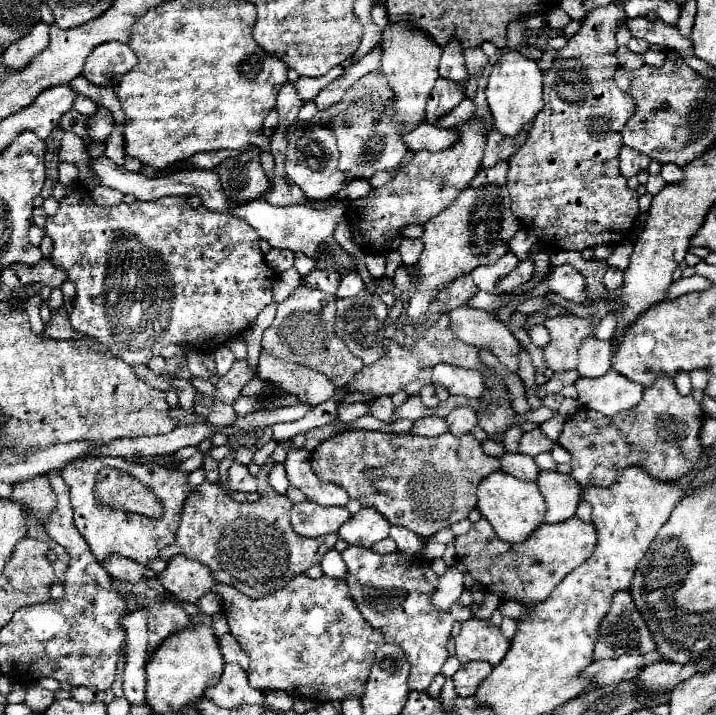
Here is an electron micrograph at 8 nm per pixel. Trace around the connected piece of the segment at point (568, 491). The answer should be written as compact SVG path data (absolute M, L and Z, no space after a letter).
M540 470L536 484L546 500L544 522L564 522L574 516L578 502L582 500L580 484L574 482L574 478L556 470Z

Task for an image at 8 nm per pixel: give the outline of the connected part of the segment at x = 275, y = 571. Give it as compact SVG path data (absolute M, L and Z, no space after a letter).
M202 482L186 500L176 540L162 550L160 560L170 562L174 556L186 556L208 566L216 582L234 586L254 600L270 596L294 576L320 564L322 556L338 540L336 534L318 538L298 536L290 526L290 508L292 502L272 488L262 492L258 502L236 502L218 484Z

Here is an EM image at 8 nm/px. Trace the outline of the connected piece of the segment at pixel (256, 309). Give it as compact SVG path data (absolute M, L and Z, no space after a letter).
M82 188L74 190L72 194L66 194L60 200L60 208L54 216L46 218L46 234L52 238L54 242L54 252L52 252L52 262L56 268L62 268L68 278L74 282L76 286L76 296L72 300L74 310L70 312L70 322L72 328L104 346L110 348L110 352L114 356L118 356L120 360L124 360L126 364L146 364L152 356L158 356L160 348L168 346L168 344L192 344L195 349L204 350L204 348L214 348L212 350L205 349L205 353L216 350L218 346L222 346L224 342L240 336L252 322L254 318L272 302L272 286L278 278L278 274L266 266L264 256L260 252L260 238L258 234L254 234L252 226L246 226L246 222L232 218L230 214L220 214L220 212L212 212L204 206L198 208L190 208L188 206L188 198L160 198L154 202L132 202L132 204L118 204L118 206L110 206L110 208L102 208L98 204L94 204L94 200L90 198L90 194Z

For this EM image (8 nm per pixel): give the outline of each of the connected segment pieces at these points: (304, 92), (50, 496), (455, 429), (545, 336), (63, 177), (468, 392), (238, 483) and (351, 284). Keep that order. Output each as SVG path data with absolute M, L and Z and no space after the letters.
M344 62L342 66L336 66L334 70L330 70L330 72L324 74L324 76L318 76L318 78L298 78L298 80L294 82L298 98L300 98L302 102L314 100L316 94L318 94L324 86L328 86L332 80L336 80L338 76L342 76L346 68L348 68L348 62Z
M38 474L26 482L12 484L12 500L26 504L28 512L34 514L40 522L46 520L46 516L56 506L56 496L44 474Z
M462 406L462 408L452 410L446 420L448 420L450 432L452 432L452 434L458 434L458 436L470 432L470 430L476 426L476 422L478 422L476 412L474 412L470 406Z
M535 325L531 328L529 336L532 343L537 347L544 347L550 341L549 332L545 332L543 325Z
M60 162L58 172L60 172L60 184L64 184L64 186L78 180L78 168L74 164L70 164L70 162Z
M436 364L432 368L434 384L442 384L450 394L464 398L478 398L484 390L484 380L478 370L466 370L450 364Z
M238 462L230 466L230 484L232 484L232 490L256 492L256 478L248 472L244 464L238 464Z
M348 272L342 276L340 284L338 284L338 292L336 292L336 298L352 298L356 296L358 292L364 290L364 282L362 278L356 274L356 272Z

